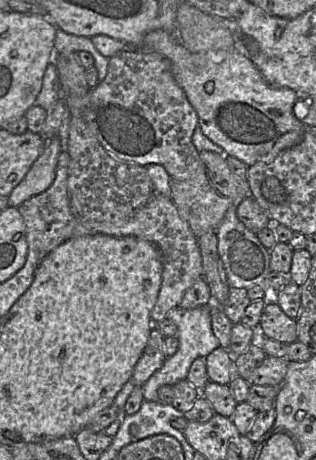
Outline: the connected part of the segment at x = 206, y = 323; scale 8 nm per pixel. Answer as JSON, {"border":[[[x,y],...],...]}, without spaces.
{"border":[[[203,305],[194,309],[184,309],[177,306],[167,313],[166,318],[172,320],[177,326],[179,347],[177,352],[168,357],[163,366],[141,386],[143,398],[146,401],[159,402],[158,390],[161,386],[173,386],[179,381],[186,379],[195,359],[207,357],[213,350],[220,347],[220,342],[212,330],[211,305]]]}

